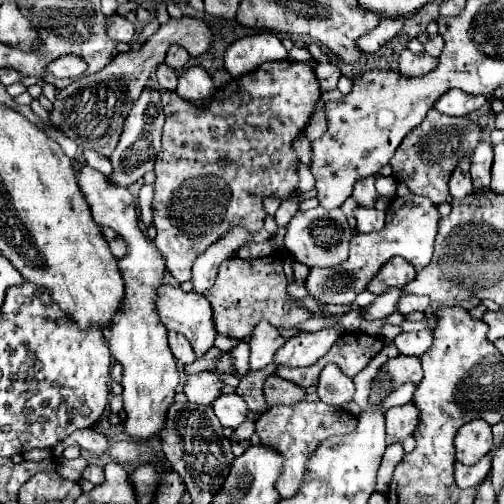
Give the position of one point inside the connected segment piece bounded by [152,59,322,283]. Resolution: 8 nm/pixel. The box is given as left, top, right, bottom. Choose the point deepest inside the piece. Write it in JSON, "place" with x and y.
{"place":[217,163]}

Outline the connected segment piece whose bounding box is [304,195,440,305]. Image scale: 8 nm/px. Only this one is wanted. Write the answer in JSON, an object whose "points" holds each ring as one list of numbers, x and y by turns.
{"points":[[406,195,390,201,384,229,378,233,354,233,350,241,350,255,336,267,312,267,304,287,320,305,348,305,356,295,366,291,368,283,378,275,384,263,392,257,402,257,414,267,426,267,434,253,434,237,438,231,440,213,432,201,420,195]]}

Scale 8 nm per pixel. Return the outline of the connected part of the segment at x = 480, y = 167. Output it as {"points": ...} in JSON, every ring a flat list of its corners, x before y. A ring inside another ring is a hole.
{"points":[[482,141,472,155,474,189,488,189,490,187,490,167,492,167,492,145]]}

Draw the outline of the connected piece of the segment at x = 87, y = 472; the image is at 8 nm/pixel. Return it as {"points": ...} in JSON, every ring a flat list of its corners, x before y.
{"points":[[88,465,84,471,82,471,82,477,92,481,94,485,100,485,104,481,104,469,100,465]]}

